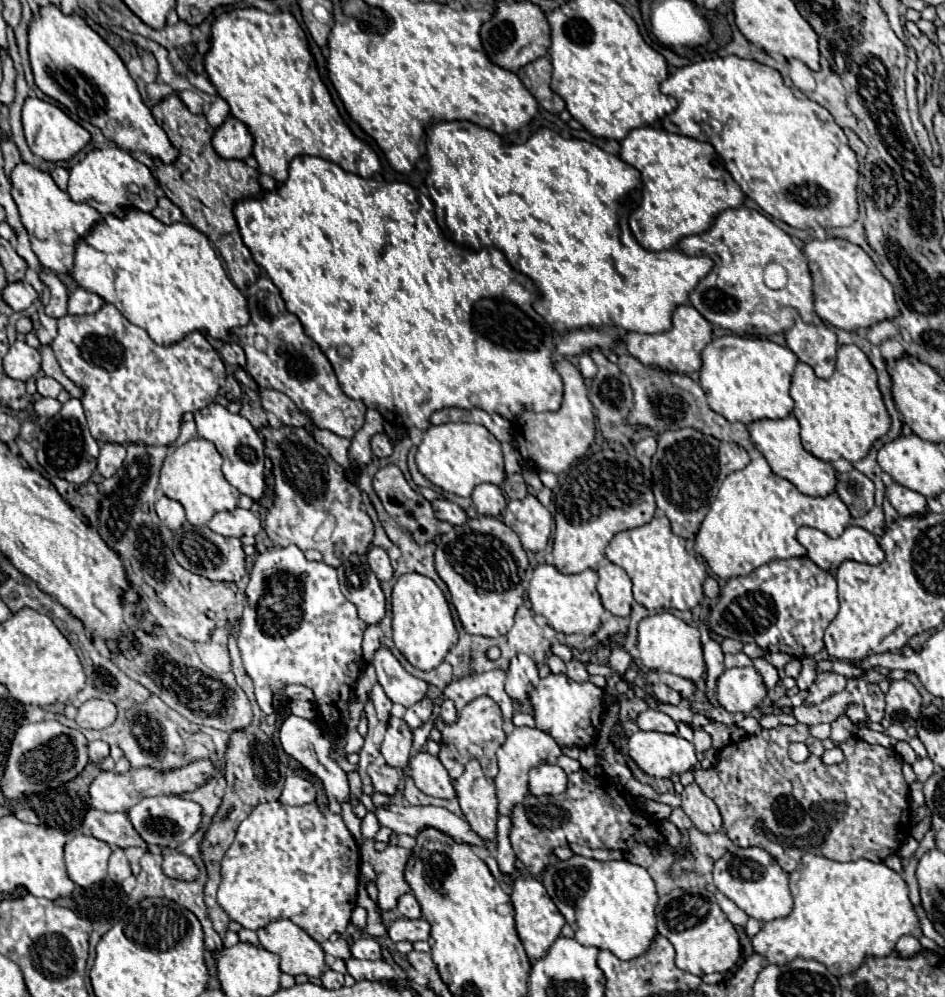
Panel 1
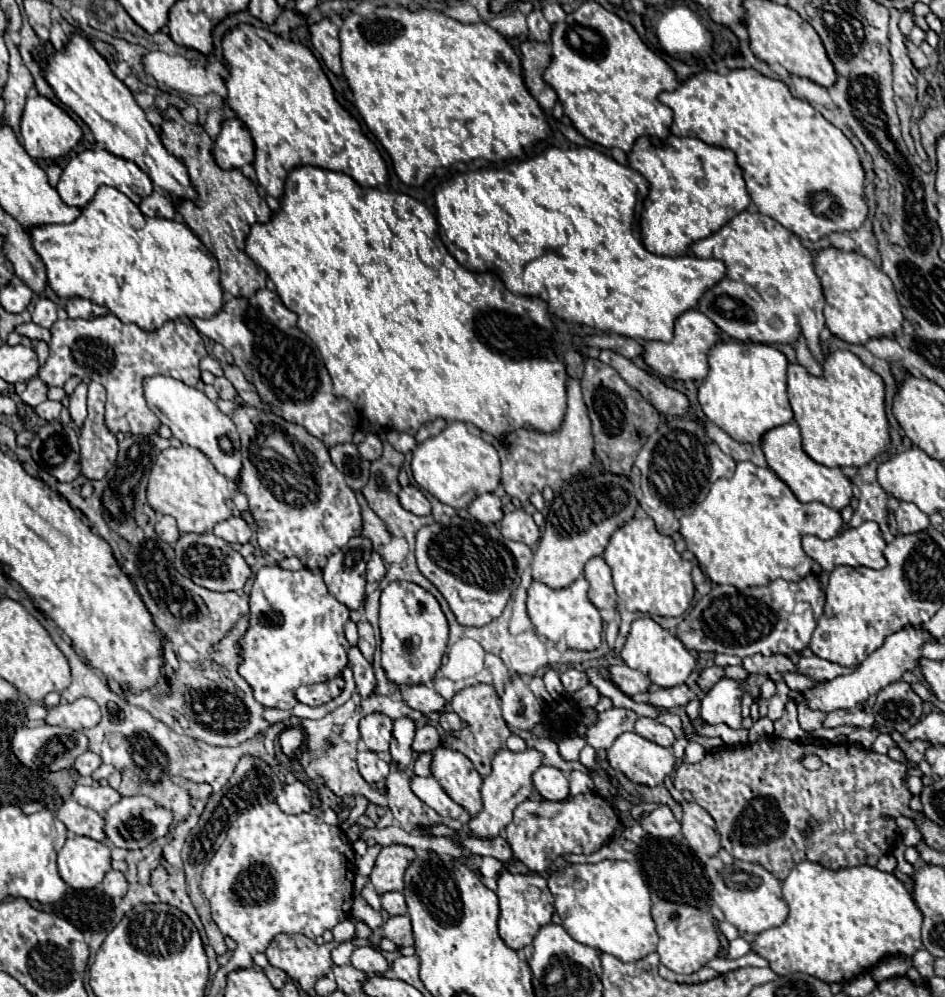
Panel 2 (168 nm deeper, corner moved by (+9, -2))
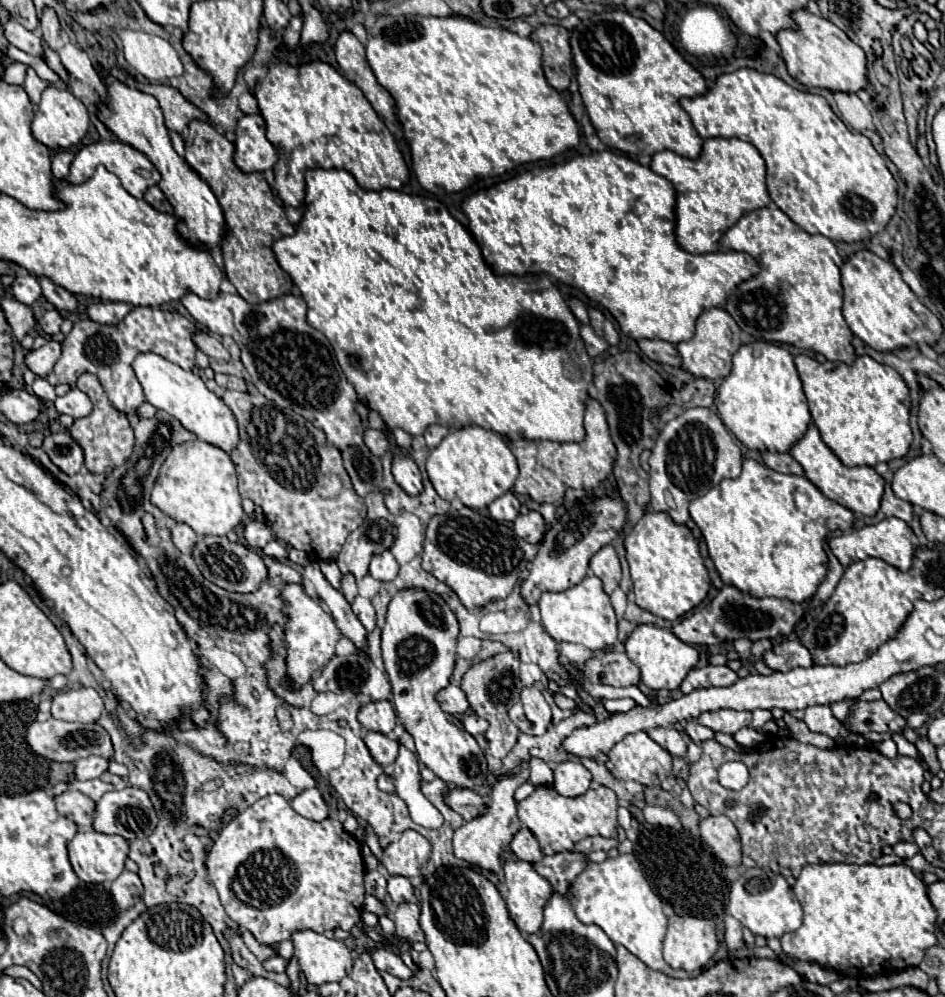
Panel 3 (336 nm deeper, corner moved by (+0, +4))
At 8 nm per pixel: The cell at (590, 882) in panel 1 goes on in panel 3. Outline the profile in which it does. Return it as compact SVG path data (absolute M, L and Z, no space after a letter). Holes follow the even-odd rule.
M622 853L618 857L610 857L604 863L588 863L586 869L570 883L570 903L576 913L576 917L586 923L586 925L598 925L616 945L624 945L632 955L636 955L640 961L644 961L648 967L662 971L670 977L695 977L702 971L694 972L682 971L682 969L672 969L664 957L662 957L662 939L666 935L666 915L662 911L662 901L660 897L652 891L650 883L646 881L638 859L632 853Z

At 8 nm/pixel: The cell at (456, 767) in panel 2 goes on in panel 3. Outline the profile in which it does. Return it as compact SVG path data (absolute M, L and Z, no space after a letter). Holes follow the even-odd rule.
M404 587L392 597L382 629L382 657L394 693L392 705L404 721L406 731L414 737L418 759L424 765L446 783L476 789L484 783L486 757L462 723L454 715L444 713L434 699L436 691L450 683L456 661L456 639L458 621L442 595Z

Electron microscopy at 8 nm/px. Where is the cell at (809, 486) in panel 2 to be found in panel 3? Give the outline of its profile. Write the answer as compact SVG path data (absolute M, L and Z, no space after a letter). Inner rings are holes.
M808 425L806 433L788 451L804 469L808 481L812 481L826 499L832 499L854 513L874 515L880 507L880 495L884 493L884 479L872 467L846 467L840 459L824 445L816 425Z

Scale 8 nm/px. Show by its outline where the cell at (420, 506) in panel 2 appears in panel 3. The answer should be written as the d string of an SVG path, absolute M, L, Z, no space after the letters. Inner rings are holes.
M396 455L394 463L392 463L392 475L396 479L396 483L412 497L422 493L422 475L416 467L416 463L412 461L410 455Z

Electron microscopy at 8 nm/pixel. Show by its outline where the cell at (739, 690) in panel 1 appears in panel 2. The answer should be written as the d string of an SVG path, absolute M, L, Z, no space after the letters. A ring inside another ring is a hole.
M723 677L703 699L701 699L701 719L709 725L725 723L731 729L741 727L741 687L737 681Z

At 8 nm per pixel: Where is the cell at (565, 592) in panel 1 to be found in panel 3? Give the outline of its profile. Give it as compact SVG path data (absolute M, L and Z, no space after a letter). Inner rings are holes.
M594 575L584 577L582 583L574 585L572 589L560 591L560 593L542 593L538 601L540 613L542 613L542 625L544 629L556 639L556 641L568 641L578 643L590 651L606 649L616 641L618 627L616 627L616 613L612 609L610 597L602 589L602 581Z

